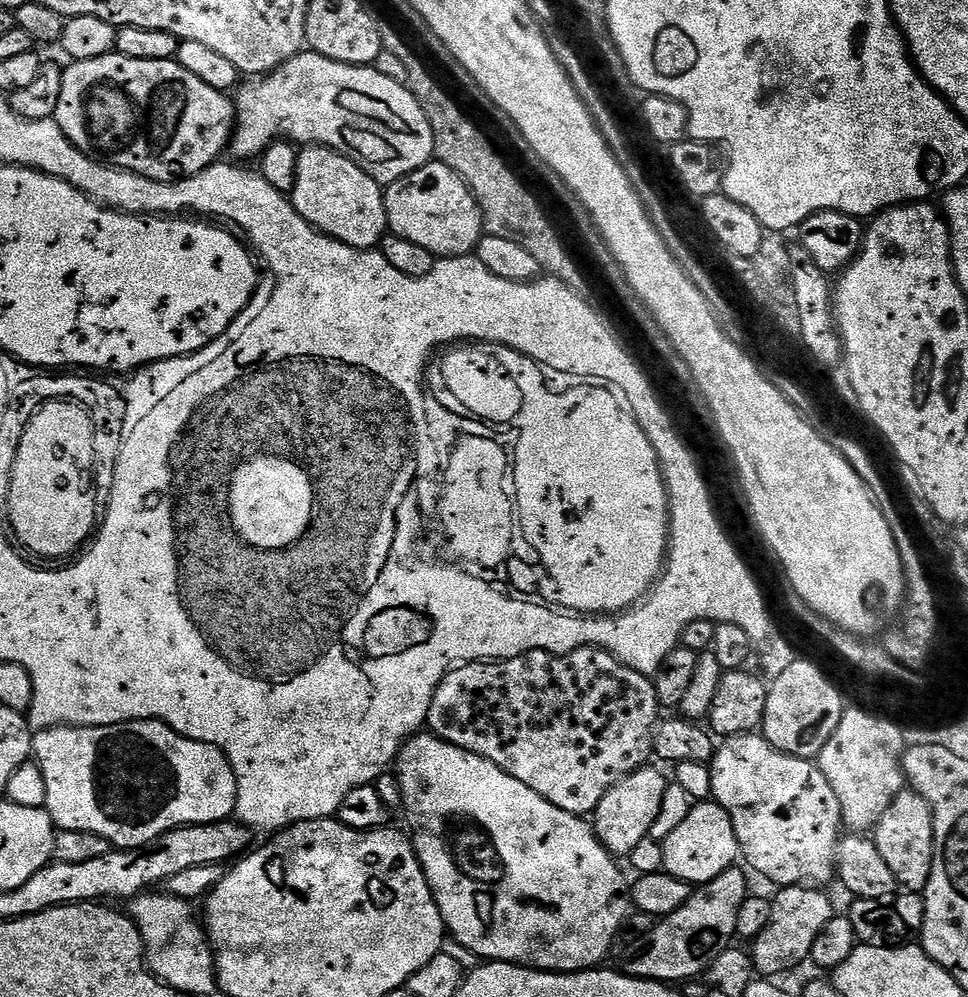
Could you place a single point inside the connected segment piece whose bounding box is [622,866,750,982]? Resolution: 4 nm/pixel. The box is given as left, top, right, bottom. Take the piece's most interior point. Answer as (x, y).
(682, 945)

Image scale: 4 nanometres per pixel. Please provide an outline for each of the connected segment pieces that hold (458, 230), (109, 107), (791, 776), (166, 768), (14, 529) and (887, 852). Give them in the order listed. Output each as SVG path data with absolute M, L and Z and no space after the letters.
M439 162L424 164L401 180L387 185L384 188L384 205L391 235L401 236L406 238L406 242L414 242L418 246L423 246L437 258L475 253L476 244L484 232L484 216L480 213L480 207L476 205L476 199L472 197L471 188L464 183L464 179L458 173L450 170L450 166Z
M115 51L102 58L78 60L67 66L69 68L63 69L62 94L58 98L58 110L54 119L58 122L62 134L66 134L66 138L70 138L72 145L78 150L82 150L82 154L86 154L92 160L99 160L101 164L107 164L125 172L133 172L135 176L144 176L147 180L161 180L163 184L171 184L198 174L210 165L217 163L223 157L220 155L226 152L229 147L236 123L235 103L231 99L227 100L229 97L225 93L214 90L214 86L206 86L206 82L194 78L194 74L190 74L190 70L182 67L175 58L171 60L143 60L142 58L126 58Z
M760 734L729 736L717 747L710 765L711 799L726 810L738 838L740 856L749 869L773 880L776 886L828 886L836 876L836 845L840 843L842 825L840 807L822 774L819 763L778 751Z
M135 720L134 722L126 722L125 724L115 724L114 726L98 726L97 728L70 728L61 726L59 728L47 728L44 732L37 732L32 738L32 756L35 763L39 765L42 777L46 784L46 807L52 816L52 823L60 830L82 830L86 834L98 834L104 840L107 840L112 848L133 848L134 846L142 846L146 842L150 842L154 838L158 838L162 834L166 834L175 828L185 828L191 824L217 824L220 820L229 819L236 810L236 775L230 766L230 762L222 754L222 750L218 750L214 746L210 746L206 742L194 742L190 738L186 738L182 734L175 732L170 726L166 726L160 720Z
M64 394L59 398L53 398L48 404L42 405L34 414L34 418L25 423L24 433L22 438L16 442L16 456L14 462L10 464L10 472L8 472L8 498L6 507L8 507L8 520L10 532L13 537L23 547L28 548L34 554L42 554L43 556L51 556L53 558L68 558L71 557L71 552L75 548L83 549L89 543L90 537L97 531L98 528L98 508L96 512L96 484L92 481L92 476L96 472L96 455L94 454L94 430L92 429L92 412L86 408L82 402L76 402L76 396Z
M900 792L876 824L874 839L878 846L878 854L882 854L886 866L890 866L897 885L910 892L923 893L930 878L934 854L932 811L927 802L917 792Z

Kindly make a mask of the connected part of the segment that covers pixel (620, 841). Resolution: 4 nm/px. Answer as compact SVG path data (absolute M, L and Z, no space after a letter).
M645 766L629 776L623 776L590 814L592 831L613 857L627 858L638 842L649 839L648 831L650 826L654 826L654 818L658 818L658 809L662 807L662 798L666 798L670 783L667 775L664 777L658 769L652 767Z

